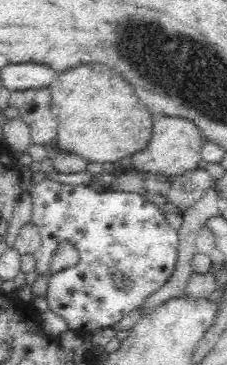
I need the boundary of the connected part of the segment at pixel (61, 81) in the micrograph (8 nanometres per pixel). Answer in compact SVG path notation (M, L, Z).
M98 63L78 65L70 71L55 75L48 88L51 91L51 110L58 122L56 145L60 151L79 155L89 162L97 161L103 164L131 157L148 145L153 132L150 113L140 103L140 99L127 81L114 75L112 69Z

